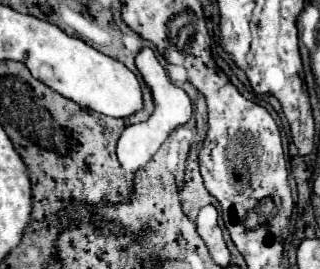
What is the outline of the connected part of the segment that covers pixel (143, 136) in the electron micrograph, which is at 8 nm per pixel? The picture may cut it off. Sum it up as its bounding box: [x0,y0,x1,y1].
[116,47,193,169]

